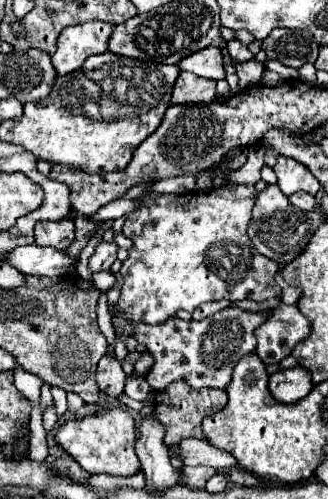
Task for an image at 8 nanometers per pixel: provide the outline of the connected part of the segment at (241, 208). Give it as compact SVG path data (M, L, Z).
M234 183L208 193L144 195L140 209L126 215L122 229L134 241L134 247L120 269L124 285L118 301L118 317L114 317L116 335L132 335L130 321L134 319L156 325L176 315L178 309L194 311L208 301L264 301L278 297L280 287L274 275L280 267L254 251L248 237L256 195L254 185Z

